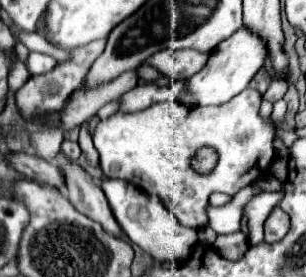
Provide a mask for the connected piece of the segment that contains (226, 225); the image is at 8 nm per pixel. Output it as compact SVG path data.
M257 183L247 185L245 189L241 189L231 203L223 205L223 207L209 207L209 227L213 231L217 231L219 235L229 235L229 233L237 233L241 231L241 219L243 219L243 205L245 201L251 201L251 197L255 197L255 193L261 193L261 187Z

